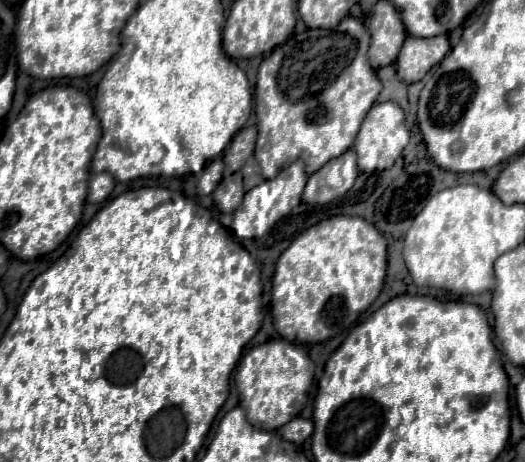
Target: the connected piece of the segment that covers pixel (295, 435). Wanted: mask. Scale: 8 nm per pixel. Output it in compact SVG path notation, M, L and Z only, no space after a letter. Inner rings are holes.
M295 418L291 420L287 426L281 426L277 430L277 434L289 442L295 442L295 444L303 444L313 432L313 422L311 420L305 420L305 418Z

